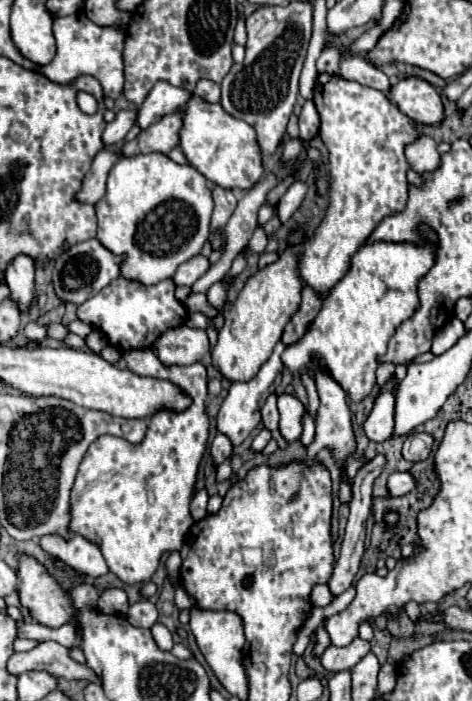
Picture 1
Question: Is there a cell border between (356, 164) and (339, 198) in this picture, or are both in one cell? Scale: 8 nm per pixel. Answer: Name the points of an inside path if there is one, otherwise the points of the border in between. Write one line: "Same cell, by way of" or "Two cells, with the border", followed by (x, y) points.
Same cell, by way of (345, 181), (340, 187)

